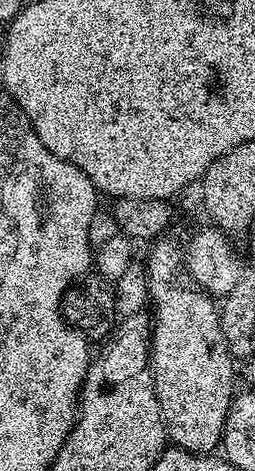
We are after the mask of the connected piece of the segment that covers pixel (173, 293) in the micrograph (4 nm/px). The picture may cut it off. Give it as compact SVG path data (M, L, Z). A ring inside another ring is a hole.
M164 236L159 240L153 241L151 246L152 251L150 251L148 254L148 262L146 261L146 273L148 276L150 321L152 324L152 375L154 376L154 388L156 389L156 395L158 396L158 404L160 405L160 411L164 417L164 433L166 435L167 441L173 446L179 446L181 450L190 450L193 454L212 454L213 451L215 451L215 449L220 446L220 441L224 435L224 425L226 424L226 412L230 412L230 404L232 403L234 397L234 391L238 386L238 374L234 369L234 366L232 370L234 359L232 353L230 353L228 350L226 336L222 332L220 311L212 295L205 294L203 290L197 288L195 285L187 284L188 286L183 286L183 284L180 283L180 274L182 278L181 247L176 247L175 244L172 243L170 239L168 239L168 236Z

